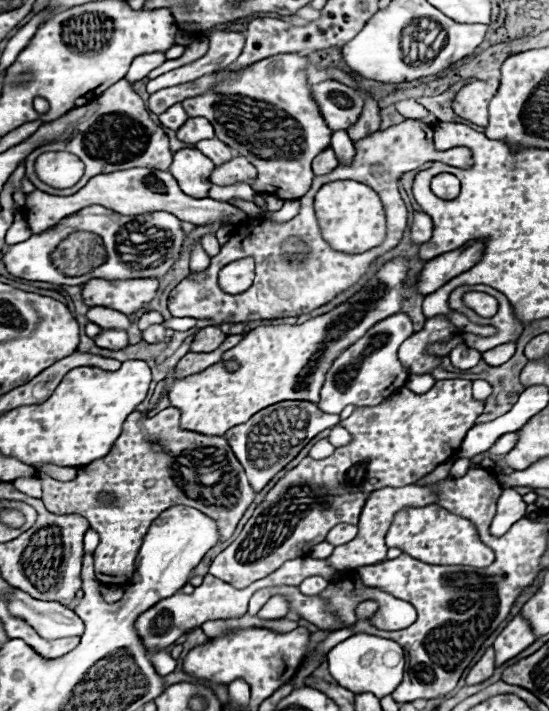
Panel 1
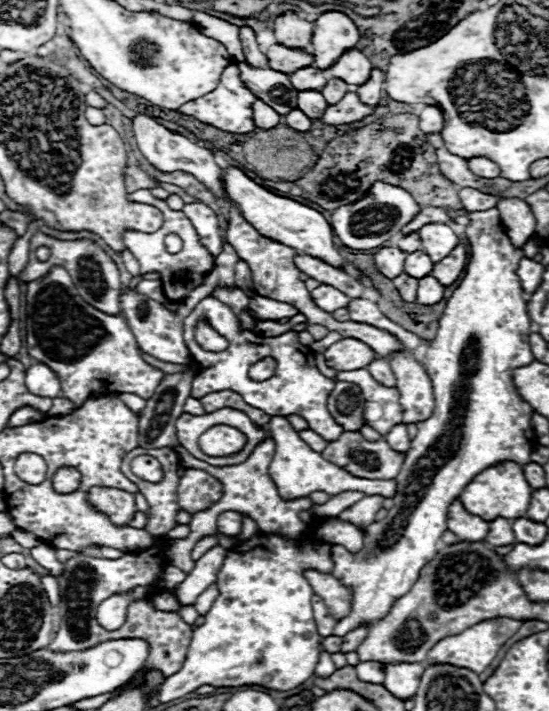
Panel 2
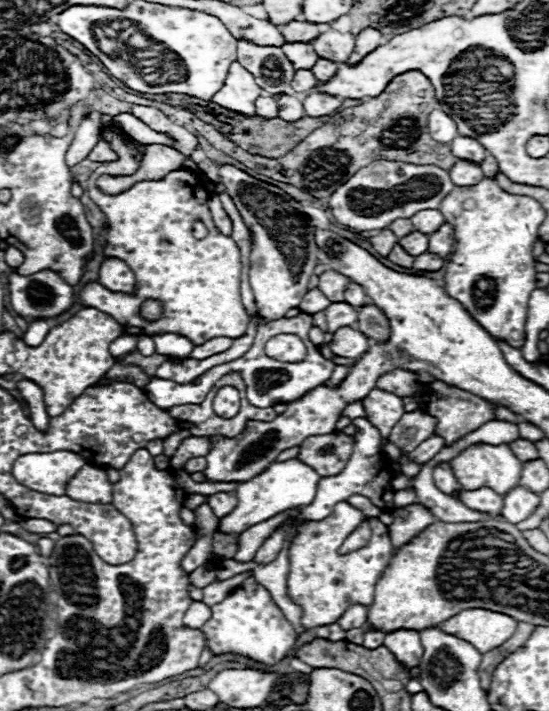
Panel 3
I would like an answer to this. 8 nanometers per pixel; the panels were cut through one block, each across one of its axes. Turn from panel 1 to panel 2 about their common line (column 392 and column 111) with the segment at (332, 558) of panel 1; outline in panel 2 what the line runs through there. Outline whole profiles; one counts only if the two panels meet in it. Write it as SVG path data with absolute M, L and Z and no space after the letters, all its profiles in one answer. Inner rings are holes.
M93 486L88 491L87 498L94 508L106 512L116 526L126 526L136 512L134 496L118 488Z

